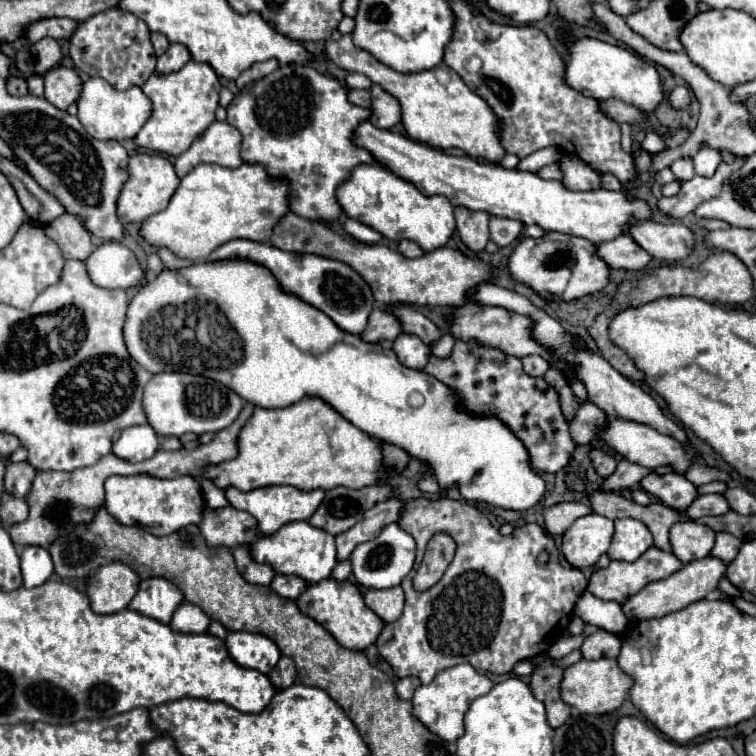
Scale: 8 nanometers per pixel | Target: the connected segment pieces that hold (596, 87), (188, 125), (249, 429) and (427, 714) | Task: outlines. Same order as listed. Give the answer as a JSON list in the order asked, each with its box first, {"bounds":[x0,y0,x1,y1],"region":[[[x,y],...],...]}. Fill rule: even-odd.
[{"bounds":[565,38,665,118],"region":[[[581,38],[573,42],[573,54],[569,54],[567,60],[565,80],[581,94],[591,96],[595,100],[607,100],[607,98],[623,100],[625,104],[635,106],[645,118],[655,114],[657,106],[665,100],[663,82],[653,64],[649,64],[647,60],[635,56],[625,48],[593,38]]]},{"bounds":[135,60,221,156],"region":[[[191,60],[173,74],[153,72],[149,80],[141,86],[141,90],[151,100],[153,114],[135,136],[135,144],[145,150],[163,152],[167,156],[179,156],[215,120],[215,108],[219,106],[221,84],[215,70],[209,64],[197,64]]]},{"bounds":[201,396,381,492],"region":[[[309,396],[297,404],[279,410],[255,408],[253,416],[247,420],[237,436],[237,450],[239,454],[235,460],[205,466],[201,470],[201,478],[209,478],[221,490],[233,486],[241,492],[249,492],[261,486],[295,486],[305,492],[315,488],[331,490],[333,486],[361,488],[377,484],[377,462],[381,462],[381,454],[377,454],[377,442],[373,442],[369,434],[355,428],[327,402]]]},{"bounds":[413,664,493,742],"region":[[[457,664],[453,668],[441,670],[435,680],[427,686],[419,686],[413,696],[413,714],[441,740],[445,742],[455,742],[457,738],[463,736],[463,716],[469,710],[469,704],[487,694],[493,688],[493,682],[485,676],[479,674],[471,664]]]}]

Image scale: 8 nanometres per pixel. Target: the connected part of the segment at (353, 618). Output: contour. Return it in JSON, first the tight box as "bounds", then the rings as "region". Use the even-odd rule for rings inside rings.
{"bounds":[295,578,383,650],"region":[[[329,578],[329,580],[321,580],[317,586],[309,584],[299,594],[295,604],[305,616],[325,626],[333,634],[333,638],[349,650],[365,650],[367,646],[375,644],[377,634],[381,634],[381,626],[383,626],[381,618],[371,608],[367,608],[361,590],[351,582],[337,582]]]}

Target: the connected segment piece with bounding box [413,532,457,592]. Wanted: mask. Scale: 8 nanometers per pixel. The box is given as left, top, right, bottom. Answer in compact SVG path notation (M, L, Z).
M445 532L433 534L433 538L427 544L425 558L413 578L413 588L423 592L429 590L433 584L437 584L453 560L455 548L457 544L449 534Z

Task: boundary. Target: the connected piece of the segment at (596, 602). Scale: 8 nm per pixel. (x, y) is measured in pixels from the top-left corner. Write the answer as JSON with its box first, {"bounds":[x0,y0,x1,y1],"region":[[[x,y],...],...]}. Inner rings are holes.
{"bounds":[573,592,629,636],"region":[[[583,592],[573,608],[577,616],[583,618],[587,624],[595,624],[615,636],[625,636],[629,628],[629,620],[625,618],[621,606],[617,602],[605,602],[591,592]]]}

